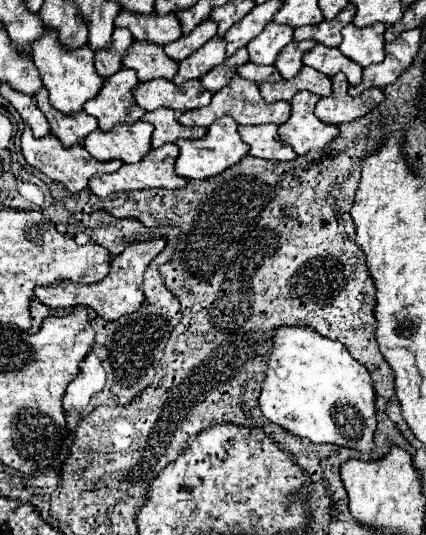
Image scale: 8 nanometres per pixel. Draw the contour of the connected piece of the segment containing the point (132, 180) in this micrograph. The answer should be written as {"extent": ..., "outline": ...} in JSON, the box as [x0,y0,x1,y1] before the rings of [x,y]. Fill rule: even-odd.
{"extent":[88,143,188,197],"outline":[[[168,143],[164,147],[158,149],[150,149],[146,153],[146,157],[134,165],[122,165],[116,173],[108,173],[108,175],[98,175],[88,183],[88,189],[96,195],[96,197],[108,197],[110,193],[116,191],[136,191],[136,189],[152,189],[152,187],[164,187],[164,189],[180,189],[184,187],[188,181],[180,175],[176,175],[174,171],[174,161],[178,157],[178,147],[174,143]]]}

